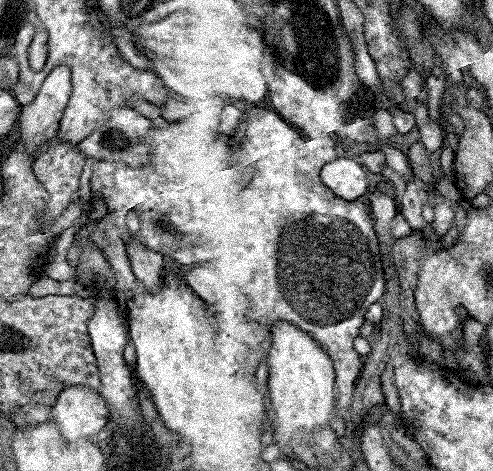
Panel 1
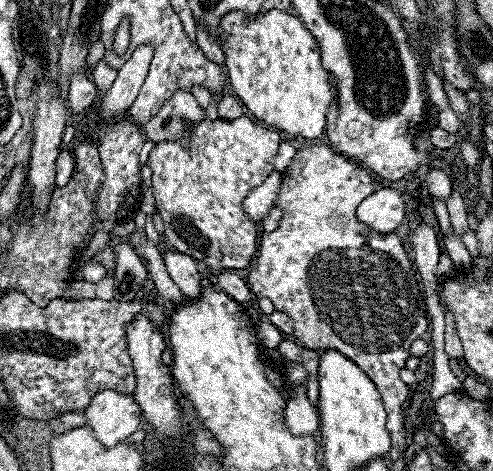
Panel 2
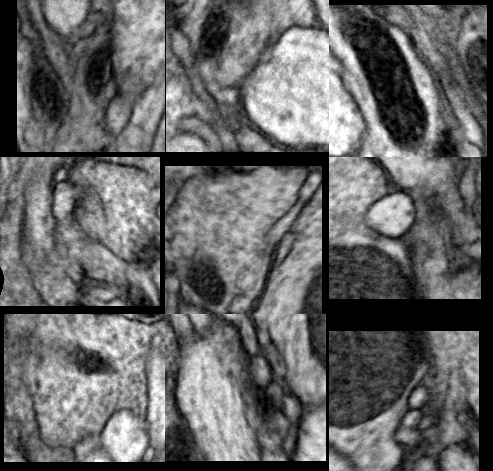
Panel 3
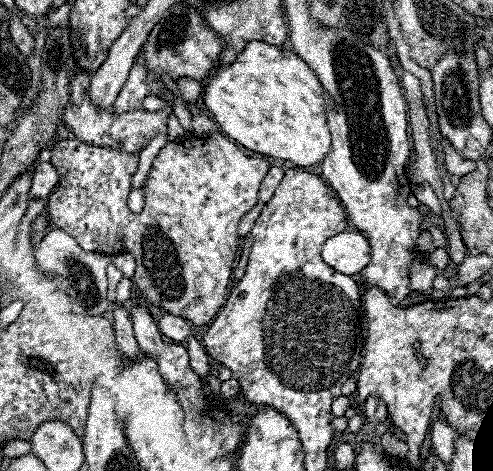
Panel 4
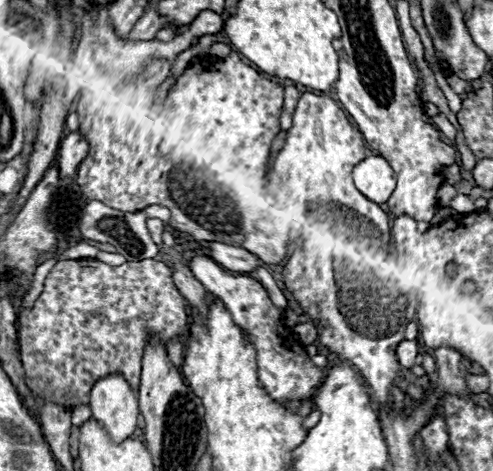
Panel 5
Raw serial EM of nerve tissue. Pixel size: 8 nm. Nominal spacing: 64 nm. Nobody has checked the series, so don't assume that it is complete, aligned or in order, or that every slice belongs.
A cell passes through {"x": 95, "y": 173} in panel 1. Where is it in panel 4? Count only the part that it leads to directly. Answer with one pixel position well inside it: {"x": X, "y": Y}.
{"x": 184, "y": 246}

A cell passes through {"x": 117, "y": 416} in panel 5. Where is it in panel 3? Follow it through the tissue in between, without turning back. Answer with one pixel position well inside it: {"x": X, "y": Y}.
{"x": 128, "y": 438}

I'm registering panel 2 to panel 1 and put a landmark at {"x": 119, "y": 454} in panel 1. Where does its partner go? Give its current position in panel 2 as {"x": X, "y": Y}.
{"x": 153, "y": 452}

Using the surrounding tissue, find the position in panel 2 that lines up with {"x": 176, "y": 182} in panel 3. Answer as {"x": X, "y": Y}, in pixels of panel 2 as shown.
{"x": 172, "y": 119}

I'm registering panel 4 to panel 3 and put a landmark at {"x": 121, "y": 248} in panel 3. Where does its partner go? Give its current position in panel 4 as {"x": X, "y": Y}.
{"x": 83, "y": 236}

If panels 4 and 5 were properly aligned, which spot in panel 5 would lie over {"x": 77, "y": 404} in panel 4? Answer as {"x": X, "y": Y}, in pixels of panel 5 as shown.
{"x": 127, "y": 344}

